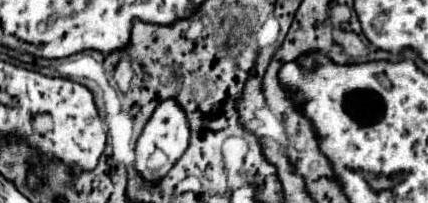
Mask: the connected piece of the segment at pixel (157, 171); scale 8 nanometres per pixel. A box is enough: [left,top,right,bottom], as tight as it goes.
[136,100,190,184]

